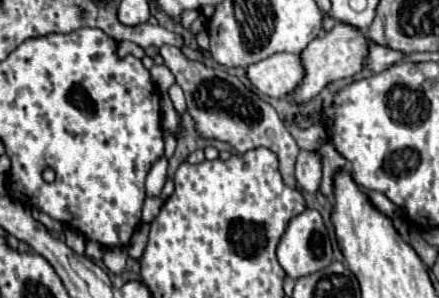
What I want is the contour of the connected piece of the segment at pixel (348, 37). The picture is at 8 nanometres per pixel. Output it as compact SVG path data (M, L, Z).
M338 21L332 31L328 31L324 37L318 37L316 41L312 41L308 45L308 49L304 49L302 61L306 67L306 77L304 77L300 89L296 89L296 93L292 95L292 99L306 103L312 97L316 97L328 83L346 79L346 77L354 77L356 73L360 73L366 67L370 45L372 45L372 41L362 29Z

